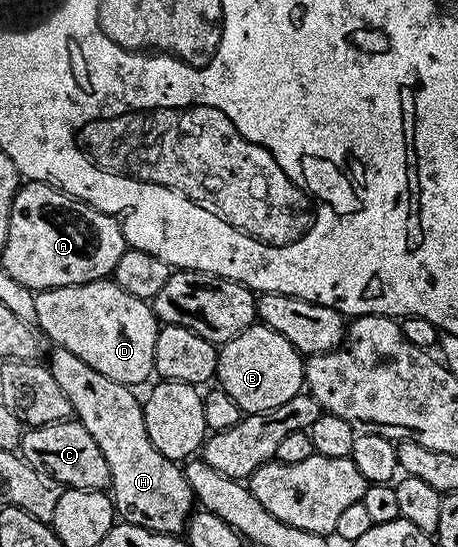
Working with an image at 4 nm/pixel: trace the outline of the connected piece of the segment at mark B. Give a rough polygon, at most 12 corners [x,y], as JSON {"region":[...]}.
{"region":[[254,324],[220,347],[215,378],[242,412],[302,393],[302,355]]}

